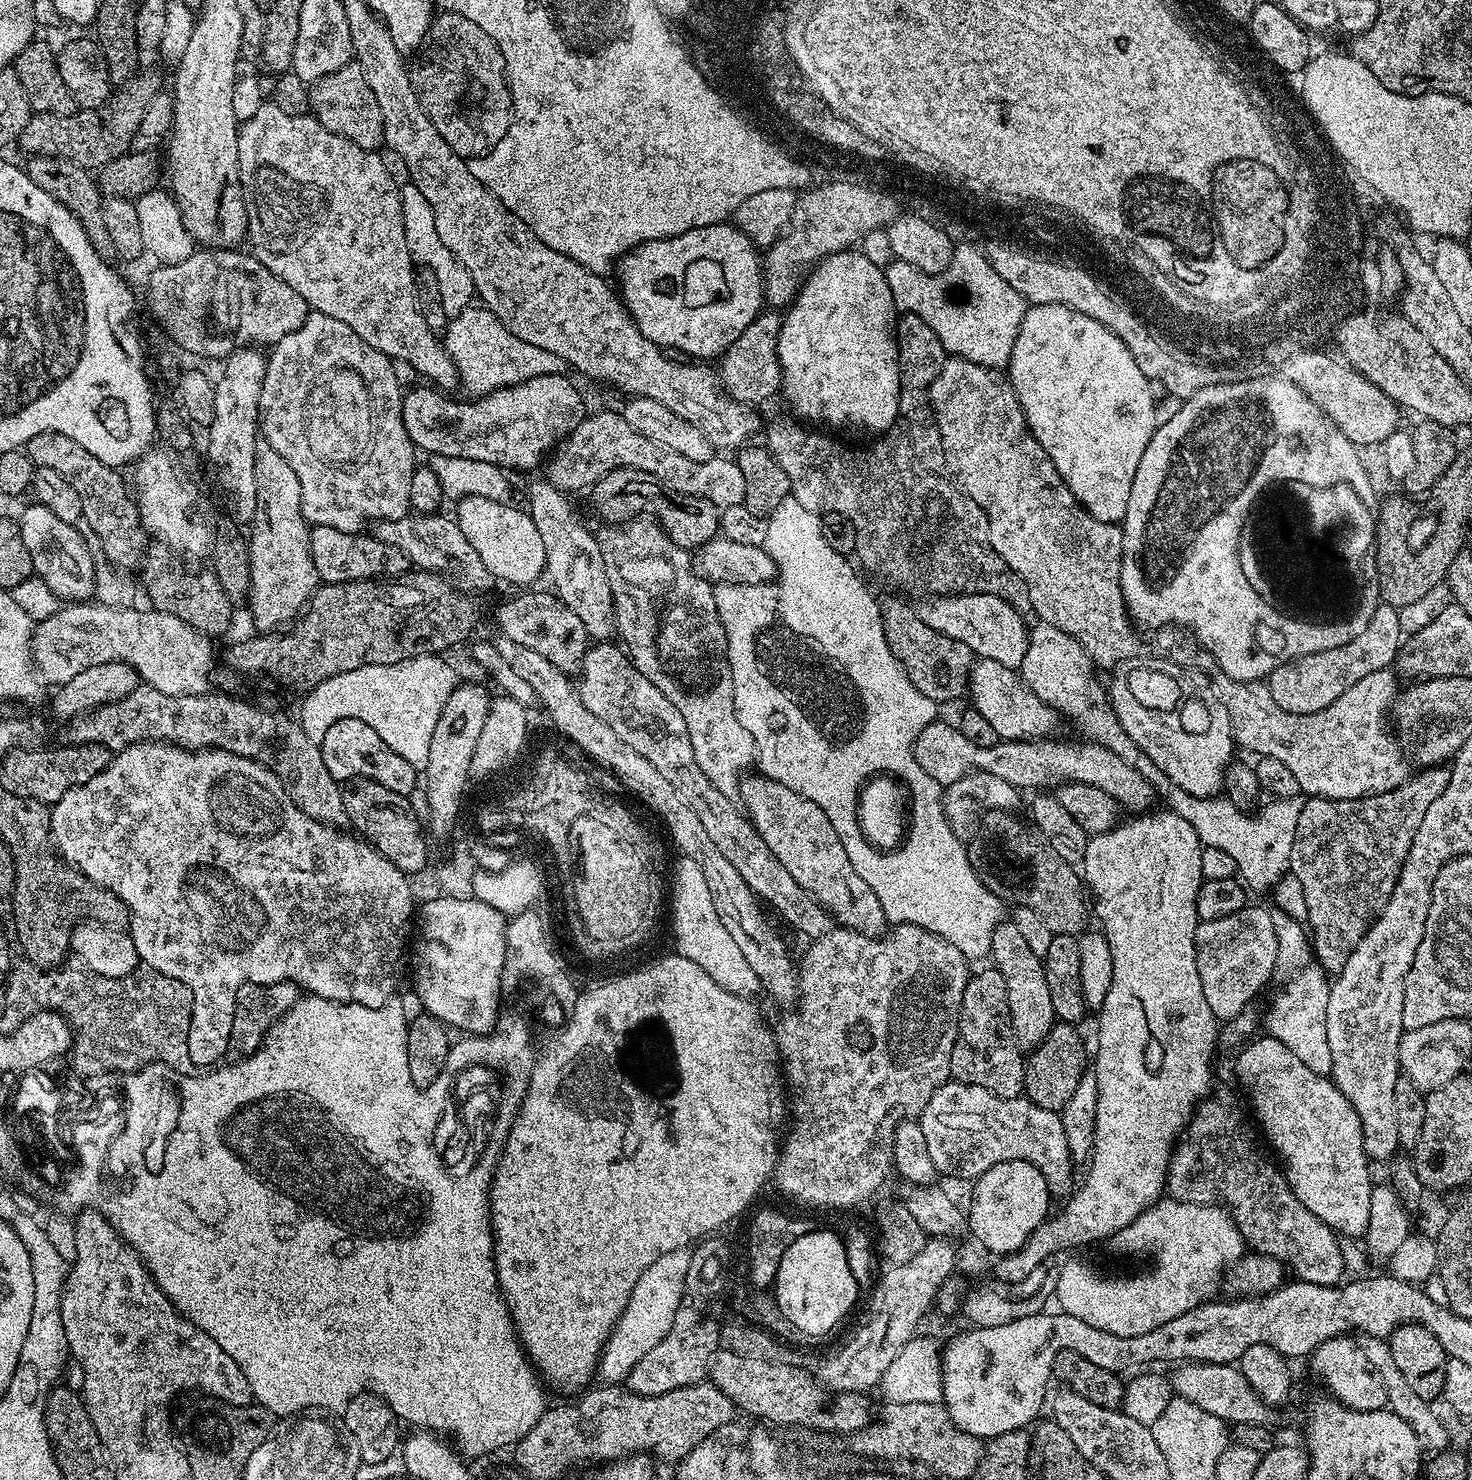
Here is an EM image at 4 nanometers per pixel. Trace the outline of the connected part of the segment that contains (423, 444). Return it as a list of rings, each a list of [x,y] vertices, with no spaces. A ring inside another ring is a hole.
[[[561,374],[530,378],[521,384],[489,392],[472,402],[476,404],[459,404],[435,387],[416,386],[403,393],[402,422],[406,434],[421,453],[474,458],[505,470],[517,468],[520,472],[528,472],[539,464],[541,467],[556,445],[584,421],[584,400],[566,377]]]

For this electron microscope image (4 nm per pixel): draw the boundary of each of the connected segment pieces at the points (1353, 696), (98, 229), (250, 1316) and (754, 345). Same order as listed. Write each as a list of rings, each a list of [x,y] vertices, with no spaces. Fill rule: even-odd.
[[[1392,668],[1374,670],[1362,682],[1350,686],[1338,702],[1314,714],[1290,714],[1274,702],[1267,683],[1233,680],[1232,696],[1223,697],[1233,733],[1240,744],[1257,757],[1278,758],[1298,778],[1301,793],[1331,800],[1357,800],[1377,792],[1389,792],[1410,775],[1410,761],[1399,740],[1384,725],[1398,695],[1398,676]]]
[[[29,155],[27,159],[26,171],[34,182],[34,186],[42,186],[42,190],[46,190],[58,202],[62,202],[62,206],[66,206],[66,210],[70,210],[70,214],[74,214],[74,218],[78,218],[82,230],[86,230],[86,238],[90,242],[90,246],[94,246],[94,250],[102,259],[111,261],[116,256],[116,251],[114,241],[110,239],[110,233],[107,232],[102,219],[105,197],[97,184],[97,177],[89,169],[61,156]]]
[[[308,994],[308,995],[305,995],[305,996],[304,996],[304,997],[303,997],[303,998],[301,998],[301,999],[299,999],[299,1000],[297,1000],[297,1001],[296,1001],[296,1005],[294,1005],[294,1006],[293,1006],[293,1008],[292,1008],[292,1009],[291,1009],[291,1010],[290,1010],[290,1011],[288,1011],[288,1013],[286,1013],[286,1015],[285,1015],[285,1016],[284,1016],[284,1017],[283,1017],[283,1018],[282,1018],[282,1019],[280,1019],[280,1021],[278,1021],[278,1022],[277,1022],[277,1023],[276,1023],[276,1024],[275,1024],[275,1026],[273,1026],[273,1027],[272,1027],[272,1029],[270,1029],[270,1031],[268,1031],[268,1035],[267,1035],[267,1036],[265,1036],[265,1037],[264,1037],[264,1043],[263,1043],[263,1044],[261,1044],[261,1045],[260,1045],[260,1048],[259,1048],[259,1049],[258,1049],[258,1051],[256,1051],[256,1053],[255,1053],[255,1054],[253,1054],[253,1056],[245,1056],[245,1057],[243,1057],[243,1058],[240,1058],[240,1059],[237,1059],[237,1060],[236,1060],[236,1061],[235,1061],[235,1062],[228,1062],[228,1063],[232,1063],[232,1064],[228,1064],[228,1063],[225,1063],[225,1064],[224,1064],[224,1065],[223,1065],[223,1066],[216,1066],[216,1067],[213,1067],[213,1068],[212,1068],[212,1069],[211,1069],[211,1070],[208,1070],[208,1071],[205,1071],[205,1072],[204,1072],[204,1073],[203,1073],[203,1074],[188,1074],[188,1075],[185,1075],[185,1076],[184,1076],[184,1077],[183,1077],[183,1080],[182,1080],[182,1087],[184,1087],[184,1089],[185,1089],[185,1090],[186,1090],[186,1114],[184,1114],[184,1115],[183,1115],[183,1116],[182,1116],[182,1119],[181,1119],[181,1120],[179,1120],[179,1121],[178,1121],[178,1122],[177,1122],[177,1124],[176,1124],[176,1125],[177,1125],[177,1126],[178,1126],[178,1128],[179,1128],[179,1130],[180,1130],[180,1132],[179,1132],[179,1134],[177,1134],[177,1135],[176,1135],[176,1137],[175,1137],[175,1138],[174,1138],[174,1139],[173,1139],[173,1140],[172,1140],[172,1145],[173,1145],[173,1146],[172,1146],[172,1152],[171,1152],[171,1154],[170,1154],[170,1159],[169,1159],[169,1160],[168,1160],[168,1161],[166,1161],[166,1166],[165,1166],[165,1168],[164,1168],[164,1176],[156,1176],[156,1177],[154,1177],[154,1178],[146,1178],[146,1179],[145,1179],[145,1180],[144,1180],[144,1185],[143,1185],[143,1186],[142,1186],[142,1187],[140,1187],[140,1188],[139,1188],[139,1190],[138,1190],[138,1195],[135,1195],[135,1194],[116,1194],[116,1193],[114,1193],[114,1192],[113,1192],[113,1191],[112,1191],[112,1189],[109,1189],[109,1190],[106,1190],[106,1191],[104,1191],[104,1194],[103,1194],[103,1192],[102,1192],[102,1191],[100,1191],[100,1190],[99,1190],[99,1188],[100,1188],[100,1178],[99,1178],[99,1176],[98,1176],[98,1175],[96,1175],[96,1174],[95,1174],[95,1172],[94,1172],[94,1171],[92,1171],[92,1170],[82,1170],[82,1169],[79,1169],[79,1170],[78,1170],[78,1171],[77,1171],[77,1172],[76,1172],[76,1173],[75,1173],[75,1174],[74,1174],[74,1176],[73,1176],[73,1178],[72,1178],[72,1179],[71,1179],[71,1181],[70,1181],[70,1184],[66,1184],[66,1194],[64,1194],[64,1200],[54,1200],[54,1210],[55,1210],[55,1211],[58,1211],[58,1212],[59,1212],[59,1213],[61,1213],[61,1212],[64,1212],[64,1213],[66,1213],[66,1214],[70,1214],[70,1213],[71,1213],[71,1214],[70,1214],[70,1215],[73,1215],[73,1214],[78,1214],[78,1213],[80,1213],[80,1212],[82,1212],[82,1211],[85,1211],[85,1210],[87,1210],[87,1211],[96,1211],[96,1212],[98,1212],[98,1213],[100,1213],[100,1214],[102,1214],[102,1215],[103,1215],[103,1216],[104,1216],[104,1217],[106,1217],[106,1219],[107,1219],[107,1220],[108,1220],[108,1221],[109,1221],[109,1222],[110,1222],[110,1223],[111,1223],[111,1224],[112,1224],[112,1225],[113,1225],[113,1226],[115,1226],[115,1228],[116,1228],[116,1230],[117,1230],[117,1232],[119,1232],[119,1234],[120,1234],[120,1237],[122,1237],[122,1238],[123,1238],[123,1240],[125,1240],[125,1241],[126,1241],[126,1243],[127,1243],[127,1244],[129,1244],[129,1245],[130,1245],[130,1247],[131,1247],[131,1248],[133,1248],[133,1250],[135,1250],[135,1252],[136,1252],[136,1254],[137,1254],[137,1256],[139,1256],[139,1257],[140,1257],[140,1259],[141,1259],[141,1260],[143,1260],[143,1262],[144,1262],[144,1266],[145,1266],[145,1268],[147,1268],[147,1269],[148,1269],[148,1272],[149,1272],[149,1273],[150,1273],[150,1275],[151,1275],[151,1276],[152,1276],[152,1277],[153,1277],[153,1278],[154,1278],[154,1282],[155,1282],[155,1283],[156,1283],[156,1284],[157,1284],[157,1285],[158,1285],[158,1286],[159,1286],[159,1287],[160,1287],[160,1288],[161,1288],[161,1290],[162,1290],[162,1291],[163,1291],[163,1292],[164,1292],[164,1293],[165,1293],[165,1294],[166,1294],[166,1298],[167,1298],[167,1299],[168,1299],[168,1301],[169,1301],[169,1302],[171,1302],[171,1304],[172,1304],[172,1305],[174,1305],[174,1306],[175,1306],[175,1307],[176,1307],[176,1311],[177,1311],[177,1312],[181,1312],[181,1313],[182,1313],[182,1314],[183,1314],[183,1315],[184,1315],[184,1317],[185,1317],[185,1318],[186,1318],[186,1319],[188,1319],[188,1321],[190,1321],[190,1323],[191,1323],[191,1324],[192,1324],[192,1325],[193,1325],[193,1326],[195,1326],[195,1328],[197,1328],[197,1329],[198,1329],[198,1330],[202,1330],[202,1331],[203,1331],[203,1332],[205,1332],[205,1333],[206,1333],[206,1334],[210,1334],[210,1338],[214,1338],[214,1342],[218,1342],[218,1346],[222,1346],[222,1350],[226,1350],[226,1354],[230,1354],[230,1358],[234,1358],[234,1362],[238,1362],[238,1366],[239,1366],[239,1367],[240,1367],[240,1369],[241,1369],[241,1370],[242,1370],[242,1374],[246,1374],[246,1382],[250,1382],[250,1390],[251,1390],[251,1391],[252,1391],[252,1398],[253,1398],[253,1401],[255,1401],[255,1403],[257,1403],[257,1404],[261,1404],[261,1405],[262,1405],[262,1406],[263,1406],[263,1408],[265,1408],[265,1409],[266,1409],[266,1410],[270,1410],[270,1411],[271,1411],[271,1412],[272,1412],[272,1414],[273,1414],[273,1416],[275,1416],[275,1417],[277,1417],[277,1418],[291,1418],[291,1417],[293,1417],[293,1416],[295,1416],[295,1415],[297,1415],[297,1414],[304,1414],[304,1413],[307,1413],[307,1412],[308,1412],[308,1411],[309,1411],[309,1410],[324,1410],[324,1409],[320,1409],[320,1408],[336,1408],[336,1410],[343,1410],[343,1408],[345,1408],[345,1406],[347,1406],[347,1405],[348,1405],[348,1403],[349,1403],[349,1402],[351,1402],[351,1400],[353,1400],[353,1399],[354,1399],[354,1397],[355,1397],[355,1396],[357,1396],[357,1394],[359,1394],[359,1392],[366,1392],[366,1391],[369,1391],[369,1390],[374,1390],[374,1391],[375,1391],[375,1393],[376,1393],[376,1395],[377,1395],[377,1396],[380,1396],[380,1397],[382,1397],[382,1398],[383,1398],[383,1399],[384,1399],[384,1400],[385,1400],[385,1401],[386,1401],[386,1403],[388,1403],[388,1405],[389,1405],[389,1406],[390,1406],[390,1410],[394,1410],[394,1414],[395,1414],[395,1415],[396,1415],[396,1416],[397,1416],[397,1417],[398,1417],[398,1418],[399,1418],[399,1419],[400,1419],[400,1420],[401,1420],[401,1421],[404,1421],[404,1420],[409,1420],[409,1422],[410,1422],[410,1423],[412,1423],[412,1424],[416,1424],[416,1425],[412,1425],[412,1426],[415,1426],[415,1427],[416,1427],[416,1428],[417,1428],[417,1429],[420,1429],[420,1430],[431,1430],[431,1431],[432,1431],[432,1432],[433,1432],[433,1433],[436,1433],[436,1434],[445,1434],[445,1433],[444,1433],[444,1432],[449,1432],[449,1434],[450,1434],[450,1435],[452,1435],[452,1436],[453,1436],[453,1438],[454,1438],[454,1439],[456,1439],[456,1444],[457,1444],[457,1445],[456,1445],[456,1444],[455,1444],[455,1447],[456,1447],[456,1448],[457,1448],[457,1449],[460,1449],[460,1448],[462,1448],[462,1449],[463,1449],[463,1450],[464,1450],[464,1451],[466,1451],[466,1452],[467,1452],[467,1454],[468,1454],[468,1455],[470,1455],[470,1456],[484,1456],[484,1455],[486,1455],[486,1454],[487,1454],[487,1452],[496,1452],[496,1451],[498,1451],[498,1450],[499,1450],[499,1448],[504,1448],[504,1447],[506,1447],[506,1446],[507,1446],[507,1444],[508,1444],[508,1447],[509,1447],[509,1446],[515,1446],[515,1445],[516,1445],[516,1444],[517,1444],[517,1443],[518,1443],[518,1442],[519,1442],[519,1441],[520,1441],[520,1439],[521,1439],[521,1438],[523,1438],[523,1436],[524,1436],[524,1435],[525,1435],[525,1434],[526,1434],[526,1433],[528,1433],[528,1431],[530,1431],[530,1429],[532,1429],[532,1427],[533,1427],[533,1426],[534,1426],[534,1422],[538,1422],[538,1418],[539,1418],[539,1417],[540,1417],[540,1415],[541,1415],[541,1414],[542,1414],[542,1413],[544,1413],[544,1410],[545,1410],[545,1407],[546,1407],[546,1401],[544,1401],[544,1392],[545,1392],[545,1393],[546,1393],[546,1388],[545,1388],[545,1385],[544,1385],[544,1384],[543,1384],[543,1383],[542,1383],[542,1381],[541,1381],[541,1379],[540,1379],[540,1377],[539,1377],[539,1375],[537,1375],[537,1373],[536,1373],[536,1372],[535,1372],[535,1371],[534,1371],[534,1369],[533,1369],[533,1367],[532,1367],[532,1365],[531,1365],[531,1363],[530,1363],[530,1361],[529,1361],[529,1359],[528,1359],[528,1357],[527,1357],[527,1356],[525,1356],[525,1354],[524,1354],[524,1347],[523,1347],[523,1346],[521,1346],[521,1344],[520,1344],[520,1337],[519,1337],[519,1336],[517,1336],[517,1335],[516,1335],[516,1326],[515,1326],[515,1324],[513,1324],[513,1323],[512,1323],[512,1321],[511,1321],[511,1319],[510,1319],[510,1317],[509,1317],[509,1315],[508,1315],[508,1307],[507,1307],[507,1306],[506,1306],[506,1305],[505,1305],[505,1304],[504,1304],[504,1298],[503,1298],[503,1296],[501,1296],[501,1294],[500,1294],[500,1283],[499,1283],[499,1282],[498,1282],[498,1278],[497,1278],[497,1277],[496,1277],[496,1263],[495,1263],[495,1262],[494,1262],[494,1258],[493,1258],[493,1257],[492,1257],[492,1246],[493,1246],[493,1243],[494,1243],[494,1233],[493,1233],[493,1231],[492,1231],[492,1221],[491,1221],[491,1219],[490,1219],[490,1217],[489,1217],[489,1215],[488,1215],[488,1186],[489,1186],[489,1183],[490,1183],[490,1181],[491,1181],[491,1179],[492,1179],[492,1173],[493,1173],[493,1172],[495,1172],[495,1170],[496,1170],[496,1162],[497,1162],[497,1160],[499,1160],[499,1158],[500,1158],[500,1154],[501,1154],[501,1152],[503,1152],[503,1150],[504,1150],[504,1139],[505,1139],[505,1138],[506,1138],[506,1137],[507,1137],[507,1136],[508,1136],[508,1131],[510,1131],[510,1130],[511,1130],[511,1129],[512,1129],[512,1124],[513,1124],[513,1123],[514,1123],[514,1121],[516,1121],[516,1116],[517,1116],[517,1115],[518,1115],[518,1113],[519,1113],[519,1112],[520,1112],[520,1103],[522,1103],[522,1102],[523,1102],[523,1101],[524,1101],[524,1096],[525,1096],[525,1095],[526,1095],[526,1094],[527,1094],[527,1092],[528,1092],[528,1088],[520,1088],[520,1086],[516,1086],[516,1084],[514,1084],[514,1082],[516,1082],[516,1072],[522,1072],[522,1064],[516,1064],[516,1062],[514,1062],[514,1060],[512,1060],[512,1062],[502,1062],[502,1064],[500,1064],[500,1062],[496,1062],[496,1064],[492,1064],[492,1062],[484,1062],[484,1060],[482,1060],[482,1062],[472,1062],[472,1064],[466,1064],[466,1066],[460,1066],[460,1068],[450,1068],[450,1066],[447,1066],[447,1067],[448,1067],[448,1076],[445,1076],[445,1075],[443,1075],[443,1074],[441,1074],[441,1073],[440,1073],[440,1074],[439,1074],[439,1078],[438,1078],[438,1080],[435,1080],[435,1081],[434,1081],[434,1082],[430,1082],[430,1083],[429,1083],[429,1084],[428,1084],[428,1087],[427,1087],[427,1089],[428,1089],[428,1090],[429,1090],[429,1091],[436,1091],[436,1090],[438,1090],[438,1089],[439,1089],[439,1088],[440,1088],[440,1087],[441,1087],[441,1086],[442,1086],[442,1085],[444,1085],[444,1086],[443,1086],[443,1088],[442,1088],[442,1102],[441,1102],[441,1104],[440,1104],[440,1100],[439,1100],[439,1098],[438,1098],[438,1097],[436,1097],[436,1096],[427,1096],[427,1095],[428,1095],[428,1094],[429,1094],[429,1093],[428,1093],[428,1092],[427,1092],[427,1091],[424,1091],[424,1090],[422,1090],[422,1089],[421,1089],[421,1088],[419,1088],[419,1087],[418,1087],[418,1086],[417,1086],[417,1084],[416,1084],[416,1083],[415,1083],[415,1082],[414,1082],[414,1081],[412,1081],[412,1079],[411,1079],[411,1078],[410,1078],[410,1066],[409,1066],[409,1065],[408,1065],[408,1059],[407,1059],[407,1058],[406,1058],[406,1040],[407,1040],[407,1039],[408,1039],[408,1021],[407,1021],[407,1020],[405,1020],[405,1018],[404,1018],[404,1015],[403,1015],[403,1014],[402,1014],[402,1002],[401,1002],[401,1001],[400,1001],[400,1000],[399,1000],[399,998],[393,998],[393,999],[390,999],[390,1000],[388,1000],[388,1001],[386,1001],[386,1003],[384,1003],[384,1004],[383,1004],[383,1006],[382,1006],[382,1007],[381,1007],[381,1008],[371,1008],[371,1007],[370,1007],[370,1006],[362,1006],[362,1005],[361,1005],[361,1004],[339,1004],[339,1003],[338,1003],[338,1002],[334,1002],[334,1001],[333,1001],[333,1000],[327,1000],[327,999],[326,999],[326,998],[318,998],[318,997],[317,997],[317,996],[313,996],[313,995],[311,995],[311,994]]]
[[[764,310],[736,341],[719,357],[718,375],[728,395],[738,402],[757,406],[780,392],[780,363],[778,362],[778,334],[782,316],[779,311]]]

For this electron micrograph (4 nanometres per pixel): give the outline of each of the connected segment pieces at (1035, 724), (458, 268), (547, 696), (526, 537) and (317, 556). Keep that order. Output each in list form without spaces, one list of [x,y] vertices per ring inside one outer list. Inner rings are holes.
[[[977,659],[968,669],[966,692],[969,697],[972,695],[971,707],[976,708],[978,714],[982,714],[982,718],[986,718],[986,722],[990,722],[990,726],[994,726],[994,730],[1000,735],[1001,740],[1038,740],[1051,737],[1055,733],[1052,731],[1056,728],[1056,720],[1058,721],[1057,713],[1053,712],[1051,706],[1044,704],[1036,696],[1031,694],[1020,696],[1020,688],[1022,692],[1022,677],[1019,671],[1015,668],[1002,666],[1002,662]]]
[[[411,182],[404,184],[400,188],[400,205],[403,214],[404,237],[412,261],[419,267],[434,271],[434,276],[438,281],[439,301],[442,302],[443,312],[450,318],[457,316],[475,299],[473,279],[470,278],[469,271],[462,265],[462,262],[454,257],[454,254],[443,245],[442,240],[438,237],[434,212],[430,209],[430,204],[423,197],[422,192]]]
[[[500,638],[495,641],[495,646],[511,669],[523,681],[530,682],[536,692],[539,707],[548,711],[548,716],[556,723],[557,730],[566,739],[573,740],[586,755],[593,756],[602,767],[609,768],[620,779],[620,784],[626,791],[633,792],[650,811],[657,812],[664,819],[664,824],[676,843],[677,853],[702,866],[702,874],[706,874],[706,886],[710,886],[714,898],[714,910],[717,911],[718,920],[729,931],[730,938],[737,943],[738,950],[753,967],[754,974],[758,975],[763,993],[767,993],[784,1010],[791,1009],[799,1000],[799,975],[795,961],[790,960],[783,940],[768,926],[762,912],[763,907],[746,886],[746,882],[742,882],[742,874],[734,870],[733,864],[706,835],[698,814],[694,814],[694,810],[686,806],[678,790],[674,790],[674,786],[670,786],[670,782],[666,782],[666,778],[662,778],[662,774],[658,774],[655,766],[650,766],[650,762],[646,762],[646,758],[642,758],[638,750],[630,750],[630,746],[626,746],[626,742],[622,742],[622,738],[618,738],[618,734],[614,734],[614,730],[610,730],[610,726],[602,722],[602,718],[594,718],[594,714],[590,714],[590,710],[582,706],[579,691],[574,687],[573,681],[572,684],[568,681],[571,679],[565,673],[546,662],[542,654],[534,654],[534,650],[526,650],[526,646],[518,646],[518,642]]]
[[[464,496],[455,505],[454,519],[462,534],[466,534],[470,546],[478,550],[486,570],[497,581],[532,586],[539,576],[541,579],[545,575],[546,550],[542,546],[542,534],[538,534],[538,526],[534,526],[523,507],[512,507],[511,503],[499,504],[490,498]]]
[[[315,525],[308,533],[310,554],[317,577],[326,584],[341,584],[355,580],[399,578],[409,571],[408,555],[390,542],[382,542],[371,534],[344,533],[334,526]]]

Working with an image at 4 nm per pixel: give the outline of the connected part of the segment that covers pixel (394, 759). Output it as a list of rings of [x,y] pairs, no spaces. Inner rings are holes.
[[[342,718],[334,722],[334,726],[326,730],[319,746],[322,762],[326,762],[326,770],[330,770],[330,774],[337,782],[347,782],[357,778],[373,780],[378,782],[378,786],[386,786],[386,790],[394,790],[394,794],[407,797],[413,795],[418,769],[410,766],[406,758],[394,754],[394,750],[390,750],[390,746],[386,746],[386,742],[378,738],[378,730],[366,726],[362,718]]]

